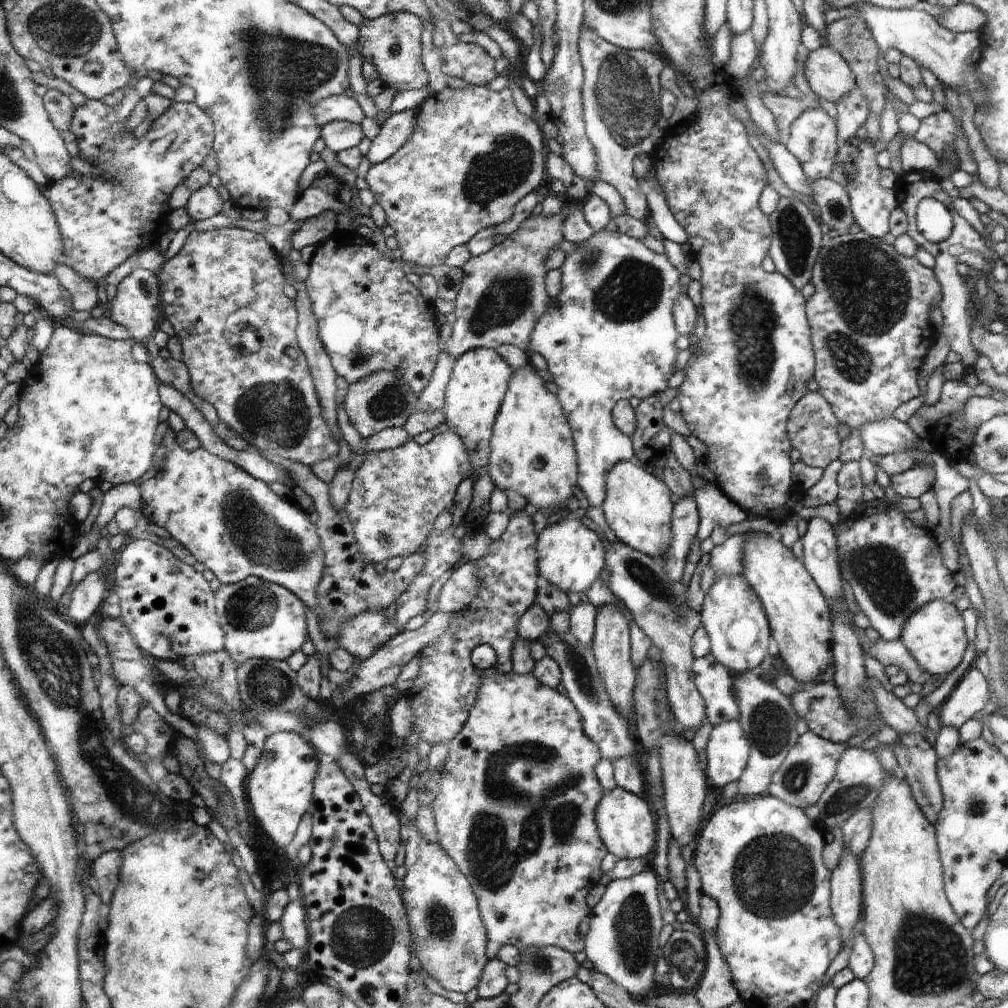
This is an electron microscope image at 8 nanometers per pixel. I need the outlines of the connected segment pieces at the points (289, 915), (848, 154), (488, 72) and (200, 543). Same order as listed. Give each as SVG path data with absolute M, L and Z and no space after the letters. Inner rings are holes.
M300 896L286 905L278 921L283 930L283 938L292 945L293 949L302 948L306 942L309 942L308 921Z
M859 135L849 138L837 148L835 163L832 172L828 178L840 183L848 193L851 211L855 223L861 230L867 232L871 237L882 240L884 235L889 232L889 216L891 212L898 207L898 201L895 190L887 189L880 185L881 168L876 163L876 150L872 147L870 139L864 137L865 141L859 138ZM845 165L853 166L853 173L845 169Z
M460 42L440 53L441 69L446 76L462 78L472 85L486 87L497 77L495 60L477 43Z
M169 428L163 436L170 469L159 468L157 476L147 478L140 486L145 517L167 530L169 536L185 546L198 562L206 564L206 568L212 570L222 584L238 582L254 575L297 593L308 608L318 612L317 586L324 575L325 551L321 540L318 540L319 534L316 534L317 526L308 520L308 514L302 508L298 512L294 502L276 496L268 488L268 483L253 477L232 461L224 460L201 447L192 451L182 449L176 442L175 433Z

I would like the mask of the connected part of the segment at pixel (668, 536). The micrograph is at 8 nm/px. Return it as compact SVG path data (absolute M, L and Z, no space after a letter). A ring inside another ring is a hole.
M630 460L618 463L606 475L605 483L606 498L601 506L604 508L607 525L628 546L655 559L662 558L672 544L672 512L676 506L670 501L671 490L665 481Z

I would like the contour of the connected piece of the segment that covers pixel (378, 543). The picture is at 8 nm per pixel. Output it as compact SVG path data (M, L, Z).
M450 429L425 445L418 445L411 438L387 452L366 453L344 506L364 562L372 566L394 556L406 558L416 553L426 542L434 520L452 506L456 484L470 476L470 463L461 438Z

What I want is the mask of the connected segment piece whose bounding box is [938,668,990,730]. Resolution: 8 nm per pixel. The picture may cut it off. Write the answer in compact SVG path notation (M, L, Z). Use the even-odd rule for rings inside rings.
M977 668L966 672L938 707L941 728L952 726L958 730L964 722L972 719L989 701L988 690L988 681Z

